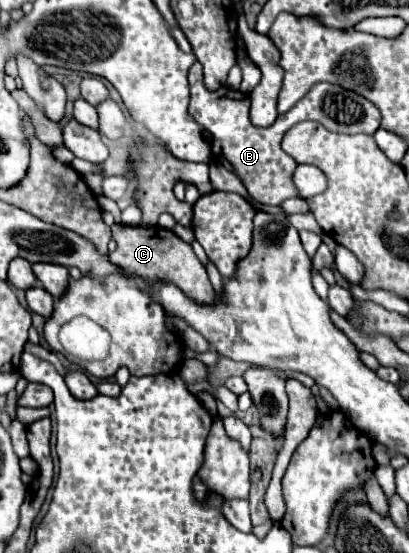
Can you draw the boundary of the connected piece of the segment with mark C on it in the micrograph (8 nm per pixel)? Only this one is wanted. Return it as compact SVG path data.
M112 225L112 239L116 241L116 251L108 255L112 265L120 265L130 275L142 277L146 283L166 281L176 285L186 297L200 305L214 305L216 295L210 285L208 273L204 265L198 261L194 249L176 237L170 229L162 227L126 227L126 225Z

